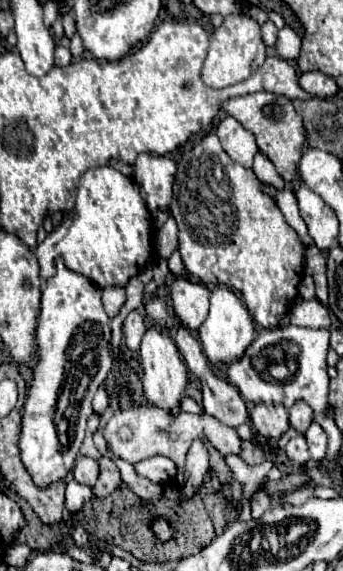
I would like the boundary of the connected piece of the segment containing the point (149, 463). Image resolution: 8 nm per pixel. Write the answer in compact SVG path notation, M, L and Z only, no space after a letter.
M161 455L139 461L135 465L135 471L137 475L151 479L153 483L171 483L175 479L175 463Z

